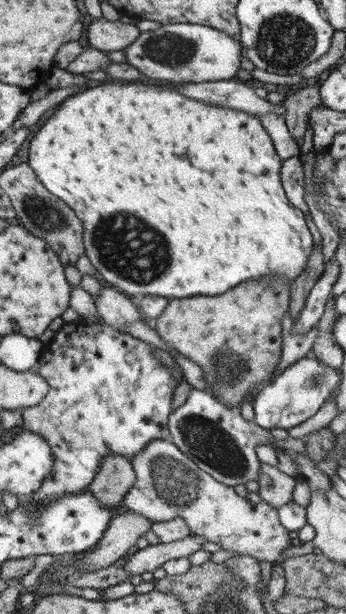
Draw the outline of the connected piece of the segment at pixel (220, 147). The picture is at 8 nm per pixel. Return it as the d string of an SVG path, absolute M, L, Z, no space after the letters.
M110 80L101 84L95 83L63 100L30 141L27 163L40 182L54 196L61 198L82 220L85 256L104 280L125 295L160 296L172 300L198 295L224 295L228 290L250 279L282 279L292 284L293 280L304 272L308 256L314 248L314 238L308 229L304 213L290 203L284 193L280 170L283 161L276 152L273 140L261 125L258 115L190 100L189 96L184 96L170 87Z

